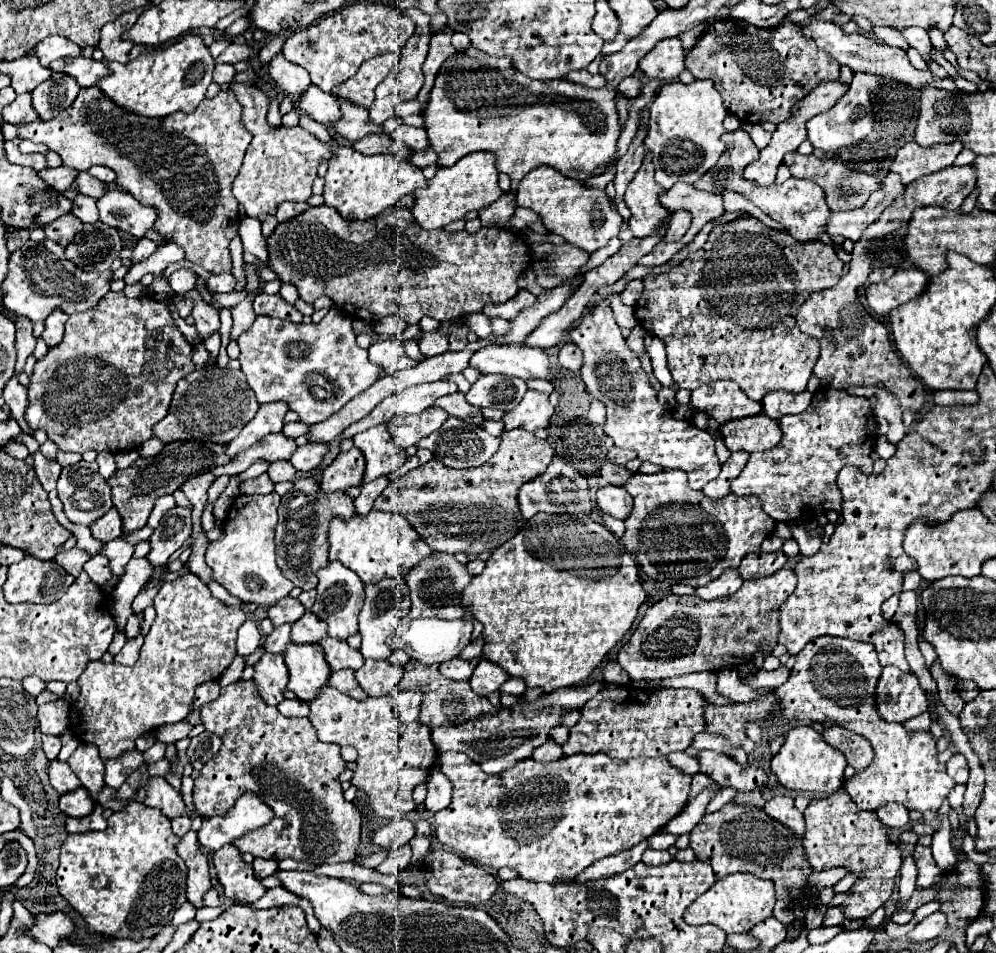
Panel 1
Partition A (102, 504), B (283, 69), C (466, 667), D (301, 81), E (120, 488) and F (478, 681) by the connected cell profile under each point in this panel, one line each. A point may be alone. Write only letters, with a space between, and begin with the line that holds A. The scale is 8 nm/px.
A
B D
C
E
F

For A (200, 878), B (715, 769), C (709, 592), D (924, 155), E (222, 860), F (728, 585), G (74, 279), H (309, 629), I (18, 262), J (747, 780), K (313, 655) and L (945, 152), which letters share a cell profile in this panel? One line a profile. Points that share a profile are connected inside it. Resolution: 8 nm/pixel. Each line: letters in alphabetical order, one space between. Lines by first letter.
A
B J
C F
D L
E
G I
H
K

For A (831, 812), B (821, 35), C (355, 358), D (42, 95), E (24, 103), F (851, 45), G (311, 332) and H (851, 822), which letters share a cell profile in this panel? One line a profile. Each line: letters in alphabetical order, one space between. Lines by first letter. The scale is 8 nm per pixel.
A H
B F
C G
D
E

